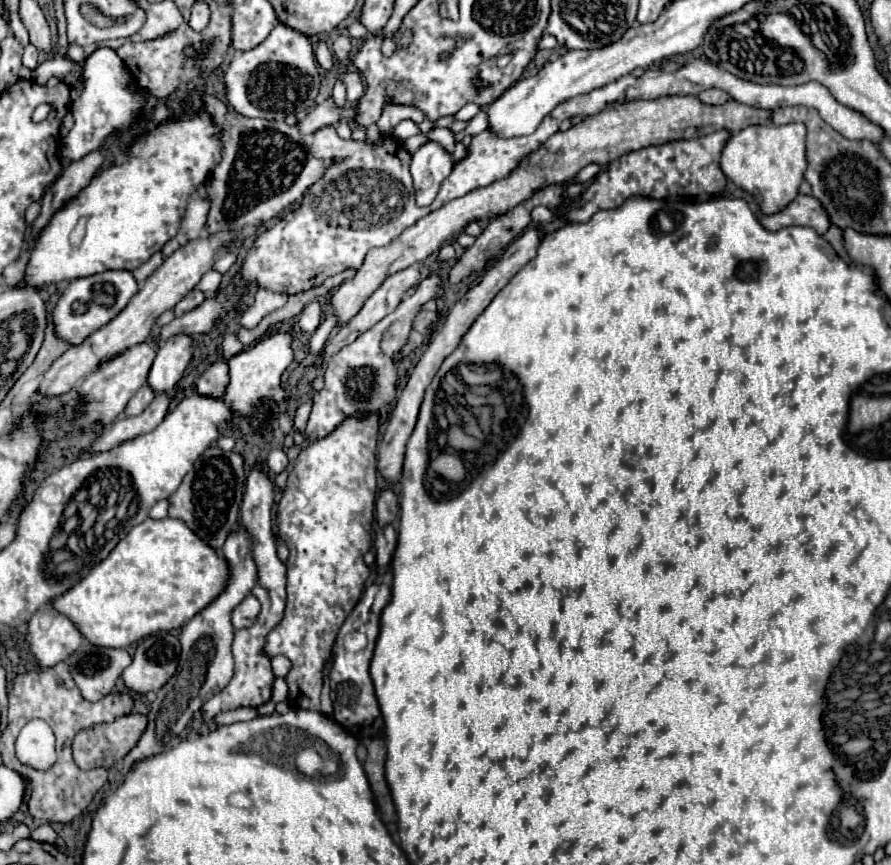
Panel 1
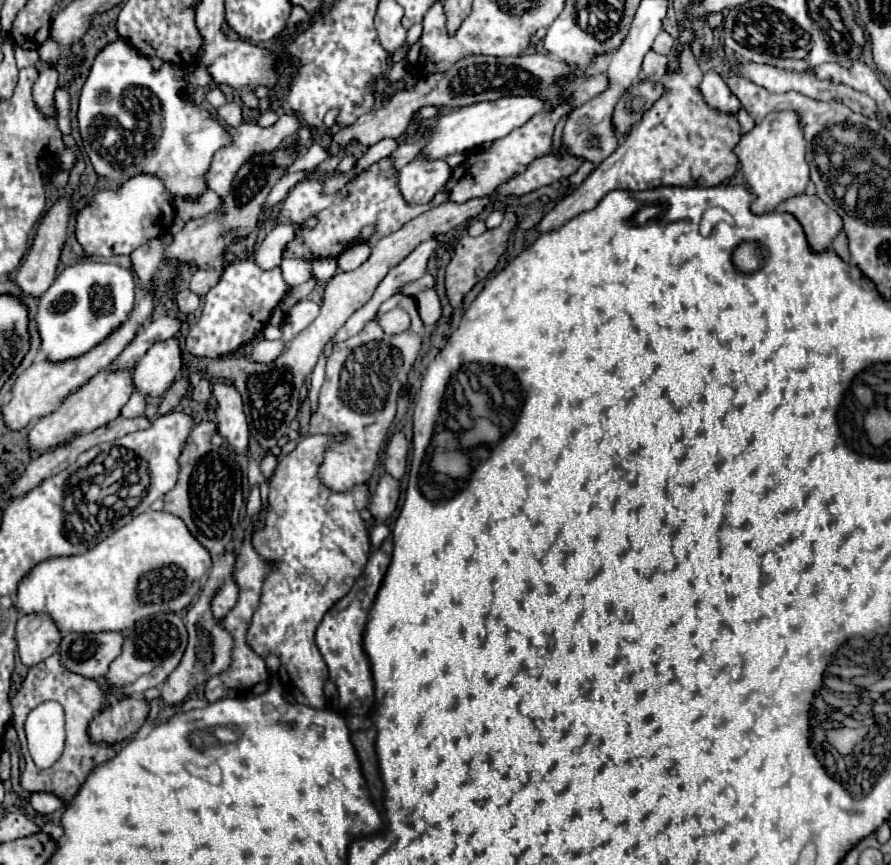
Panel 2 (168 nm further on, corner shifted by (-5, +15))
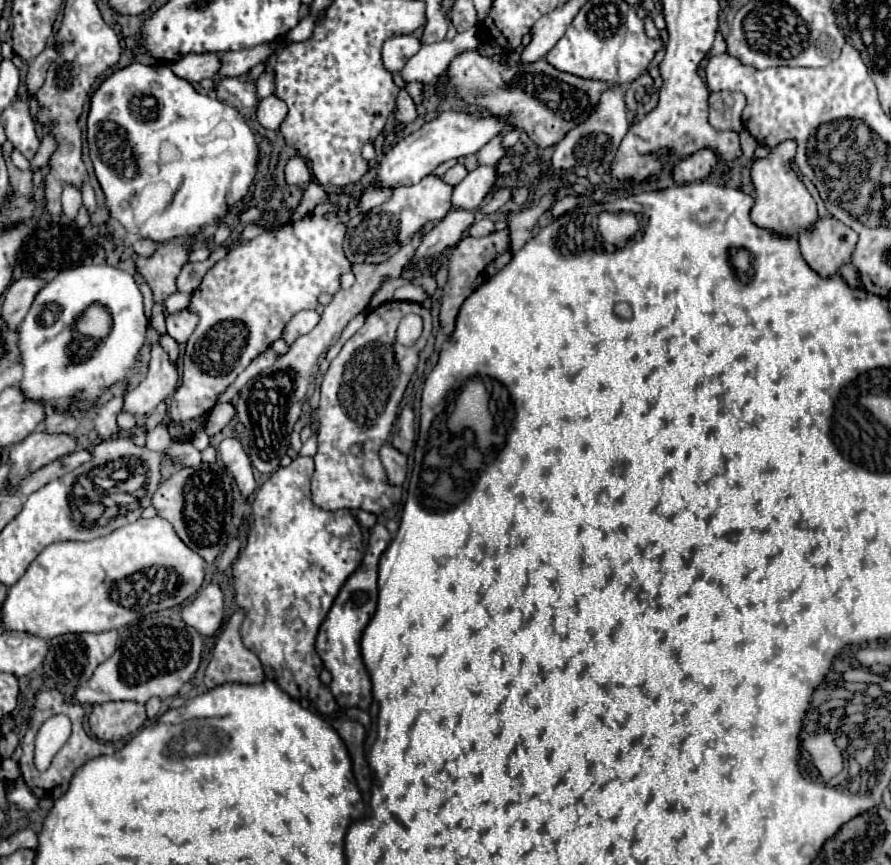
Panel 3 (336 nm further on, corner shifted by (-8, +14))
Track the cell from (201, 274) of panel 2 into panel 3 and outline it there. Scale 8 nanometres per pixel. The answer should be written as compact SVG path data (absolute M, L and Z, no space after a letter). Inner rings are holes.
M176 292L176 294L172 294L172 296L164 302L164 308L166 308L166 312L168 312L168 314L174 314L174 312L184 310L184 308L188 306L188 302L190 302L190 294Z

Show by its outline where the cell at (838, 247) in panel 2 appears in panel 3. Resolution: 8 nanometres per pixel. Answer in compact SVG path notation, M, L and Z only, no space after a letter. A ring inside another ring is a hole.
M851 263L841 266L839 273L851 288L857 288L861 285L859 273Z

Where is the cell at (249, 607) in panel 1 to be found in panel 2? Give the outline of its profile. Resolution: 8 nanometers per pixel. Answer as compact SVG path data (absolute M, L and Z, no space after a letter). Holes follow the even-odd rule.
M229 581L219 589L219 593L211 601L211 609L217 619L223 619L235 607L235 603L239 599L239 591L241 591L241 587L235 581Z

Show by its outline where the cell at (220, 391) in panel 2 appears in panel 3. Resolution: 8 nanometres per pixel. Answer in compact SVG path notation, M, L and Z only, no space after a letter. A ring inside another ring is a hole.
M236 436L224 438L218 446L218 454L226 466L226 470L234 476L244 500L250 500L254 490L256 490L256 480L254 480L254 472L250 466L250 460L246 456L246 452L242 450L240 442Z

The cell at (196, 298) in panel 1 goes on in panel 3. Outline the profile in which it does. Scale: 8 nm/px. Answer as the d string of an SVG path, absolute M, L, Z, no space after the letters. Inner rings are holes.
M182 310L176 314L168 314L166 316L166 326L168 326L168 334L178 342L178 344L186 344L186 340L190 338L190 334L194 332L194 326L198 318L194 318L194 314L190 314L190 310Z

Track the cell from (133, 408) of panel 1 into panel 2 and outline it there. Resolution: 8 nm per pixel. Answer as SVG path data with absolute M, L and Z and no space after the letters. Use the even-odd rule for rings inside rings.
M135 391L127 405L121 409L123 417L139 417L145 413L145 395L141 391Z

